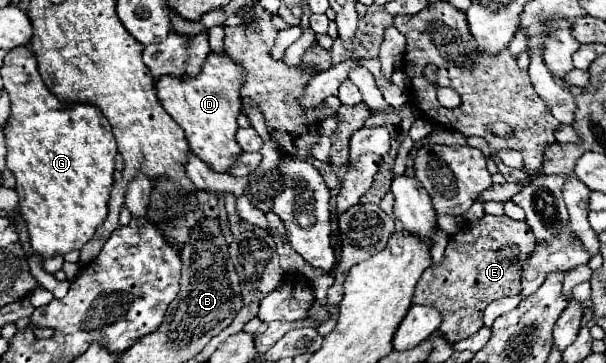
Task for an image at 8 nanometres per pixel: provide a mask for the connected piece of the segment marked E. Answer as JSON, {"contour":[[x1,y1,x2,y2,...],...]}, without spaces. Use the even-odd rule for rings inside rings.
{"contour":[[485,214,481,220,461,229,447,242,441,264,429,266,415,286,413,304,425,304,441,312,441,334,449,344,469,338,483,326,483,310,497,298,519,294,521,264,535,250,535,236,527,222,509,216]]}

